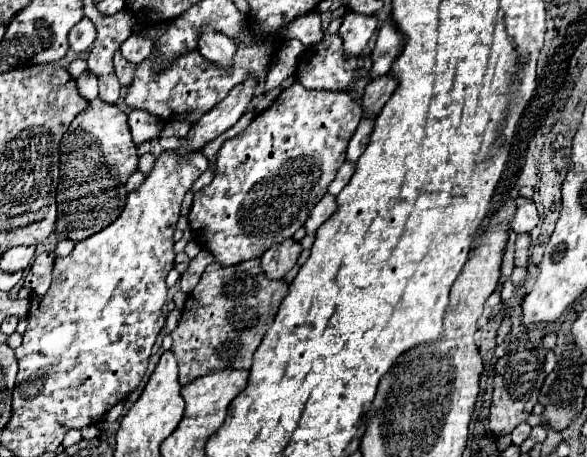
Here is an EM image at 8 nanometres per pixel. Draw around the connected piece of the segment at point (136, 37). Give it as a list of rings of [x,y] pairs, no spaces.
[[[132,34],[132,36],[120,46],[120,52],[122,52],[122,56],[124,56],[128,62],[138,64],[138,62],[142,62],[142,60],[150,54],[150,38],[140,36],[140,34]]]

